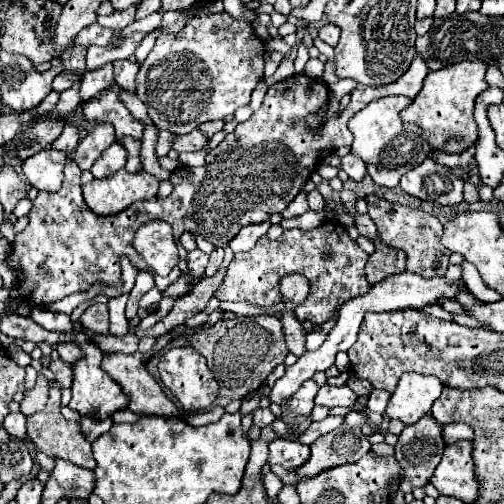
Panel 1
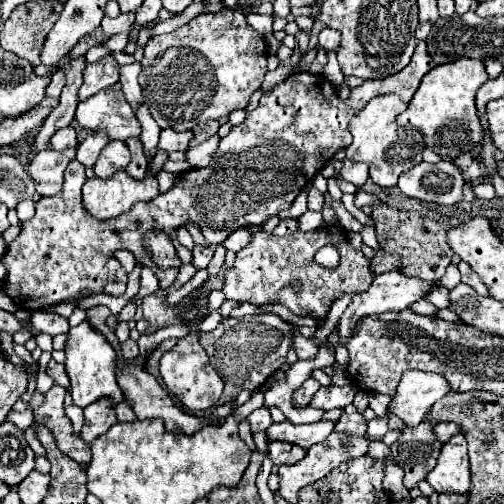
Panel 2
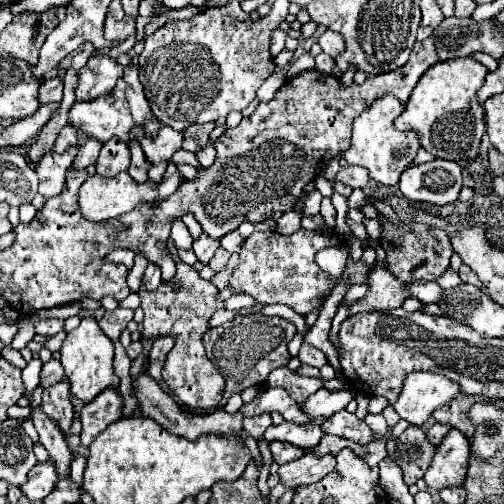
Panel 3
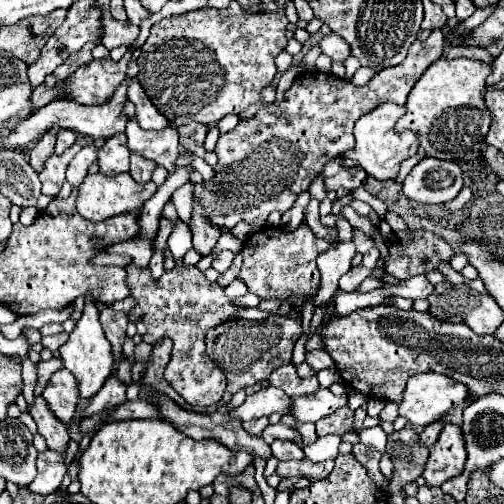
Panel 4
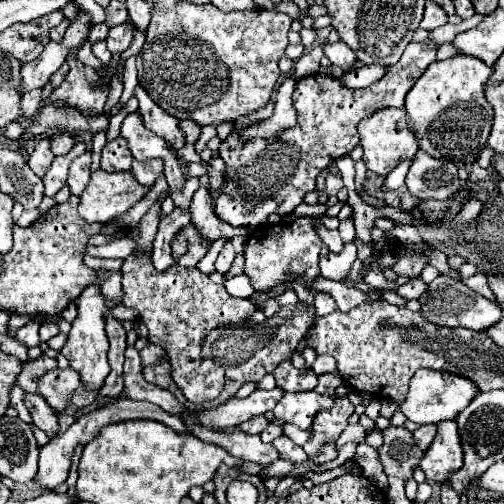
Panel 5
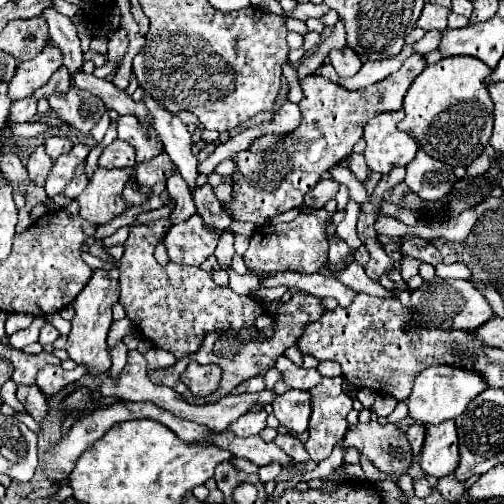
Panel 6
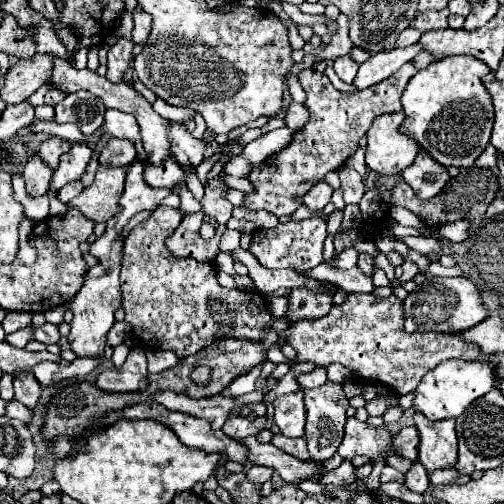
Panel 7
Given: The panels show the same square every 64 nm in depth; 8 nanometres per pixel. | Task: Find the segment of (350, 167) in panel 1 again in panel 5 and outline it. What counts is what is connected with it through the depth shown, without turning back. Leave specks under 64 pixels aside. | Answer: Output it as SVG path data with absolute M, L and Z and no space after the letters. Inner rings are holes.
M328 174L326 176L326 194L328 196L338 194L338 190L342 190L342 188L344 188L344 182L342 182L340 176L336 176L336 174Z

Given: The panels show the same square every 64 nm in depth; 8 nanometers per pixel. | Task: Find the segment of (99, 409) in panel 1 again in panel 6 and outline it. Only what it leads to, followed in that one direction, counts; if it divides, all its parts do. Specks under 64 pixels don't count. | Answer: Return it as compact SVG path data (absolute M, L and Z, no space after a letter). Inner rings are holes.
M94 270L94 276L86 284L86 288L72 302L76 316L72 320L72 330L68 334L66 352L76 362L86 366L90 376L100 376L110 370L110 354L108 354L108 330L112 326L112 306L118 302L118 270Z

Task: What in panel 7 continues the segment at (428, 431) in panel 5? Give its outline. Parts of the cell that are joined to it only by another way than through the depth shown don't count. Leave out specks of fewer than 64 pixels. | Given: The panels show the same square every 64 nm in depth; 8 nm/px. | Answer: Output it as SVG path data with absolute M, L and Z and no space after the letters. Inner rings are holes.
M414 426L402 428L400 434L396 434L392 446L408 460L418 460L418 446L420 446L420 436Z

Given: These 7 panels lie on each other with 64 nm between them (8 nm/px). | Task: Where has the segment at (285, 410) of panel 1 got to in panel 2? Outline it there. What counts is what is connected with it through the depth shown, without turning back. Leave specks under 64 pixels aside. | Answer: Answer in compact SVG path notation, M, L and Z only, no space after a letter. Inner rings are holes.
M308 378L308 380L294 392L292 404L294 404L296 408L306 408L306 406L310 404L310 400L312 400L312 396L316 394L318 388L320 388L320 384L318 384L314 378Z

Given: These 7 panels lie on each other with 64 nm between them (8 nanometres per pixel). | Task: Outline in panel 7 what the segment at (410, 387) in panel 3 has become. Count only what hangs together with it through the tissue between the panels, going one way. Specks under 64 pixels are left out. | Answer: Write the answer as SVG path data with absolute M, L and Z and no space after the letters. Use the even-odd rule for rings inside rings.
M446 360L432 368L418 384L414 398L414 412L424 414L428 420L458 418L476 398L484 396L496 386L494 368L488 362L464 362L464 360Z

